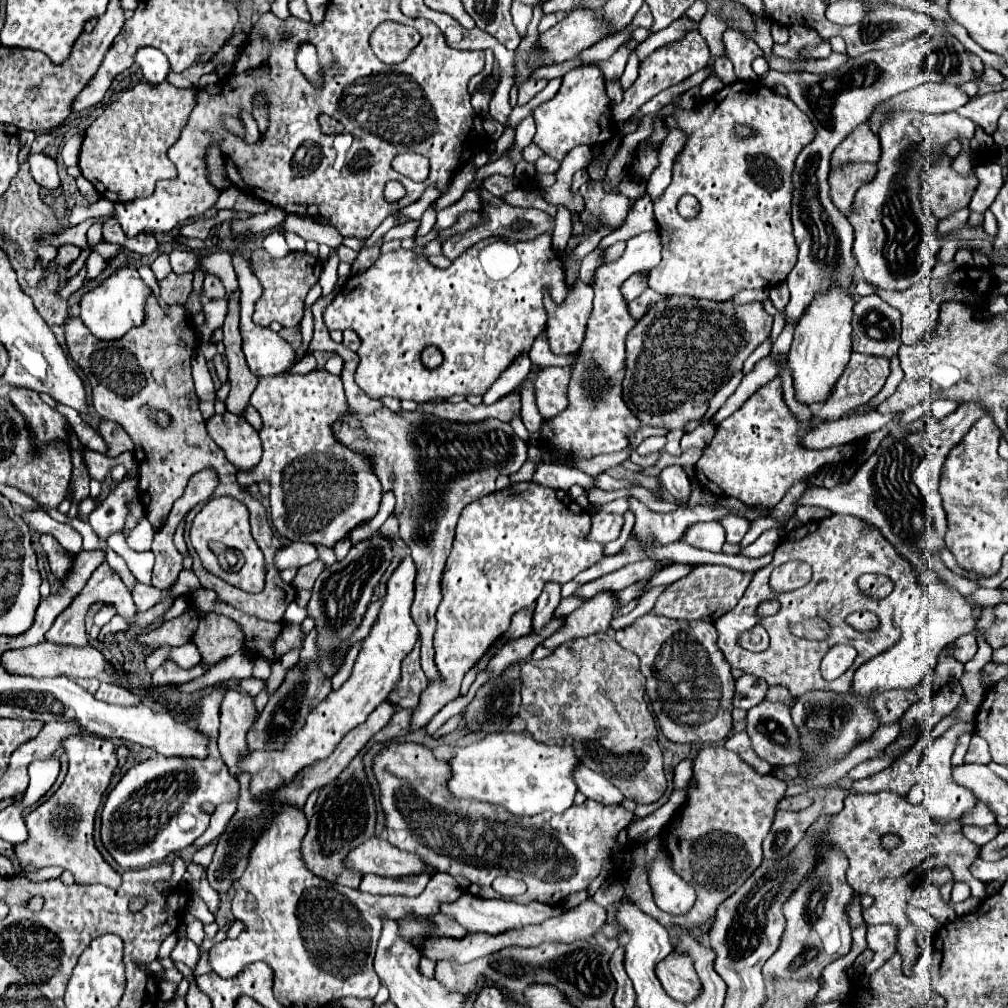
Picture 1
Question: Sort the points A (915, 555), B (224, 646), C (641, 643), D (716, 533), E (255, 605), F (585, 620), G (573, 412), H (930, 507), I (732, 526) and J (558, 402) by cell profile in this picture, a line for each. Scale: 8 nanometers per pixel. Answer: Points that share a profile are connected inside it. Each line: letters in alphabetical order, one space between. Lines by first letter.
A H
B
C
D
E
F
G
I
J

